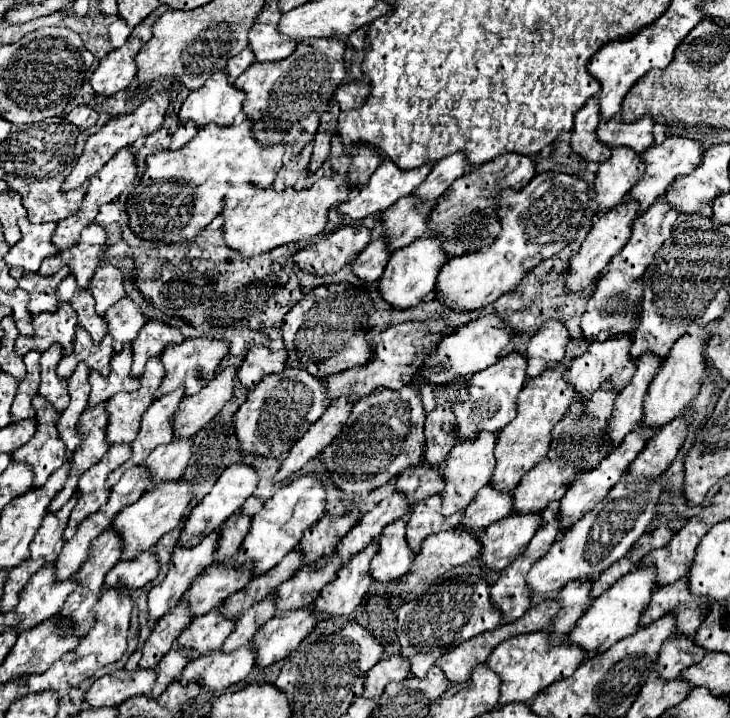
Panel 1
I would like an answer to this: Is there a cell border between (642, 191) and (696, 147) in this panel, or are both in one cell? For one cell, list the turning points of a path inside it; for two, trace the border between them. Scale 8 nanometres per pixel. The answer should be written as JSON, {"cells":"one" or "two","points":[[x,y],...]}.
{"cells":"one","points":[[644,191],[667,167]]}

